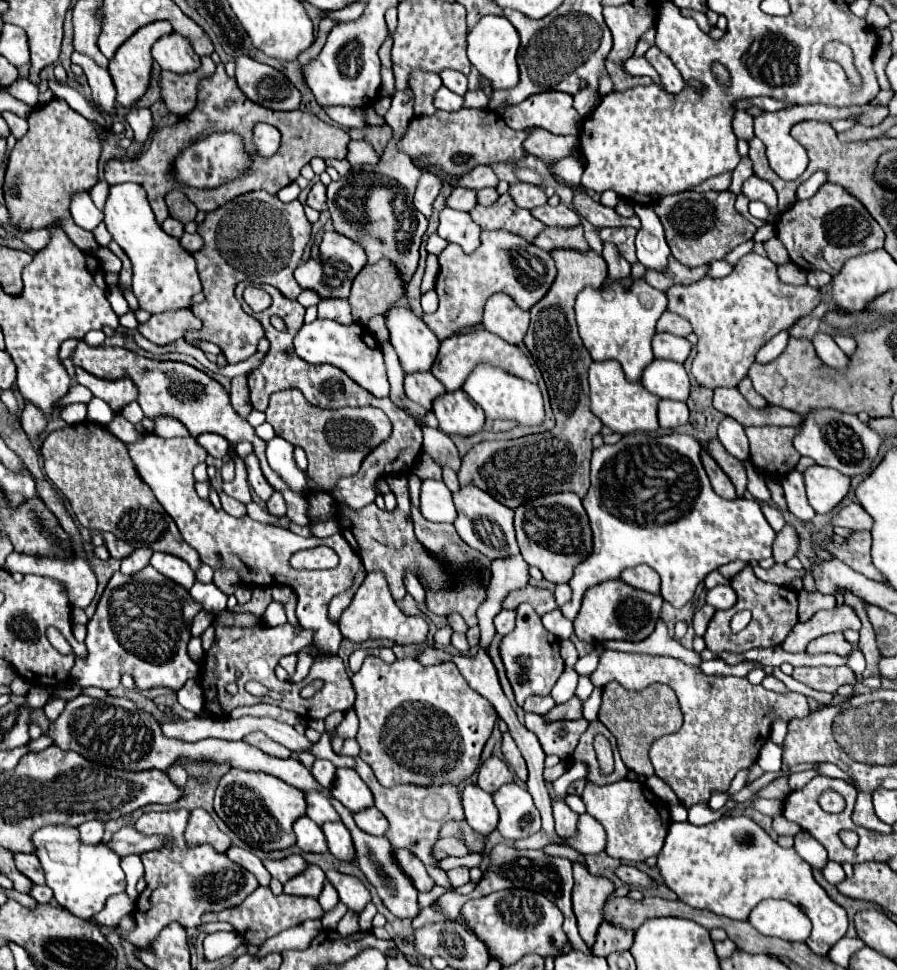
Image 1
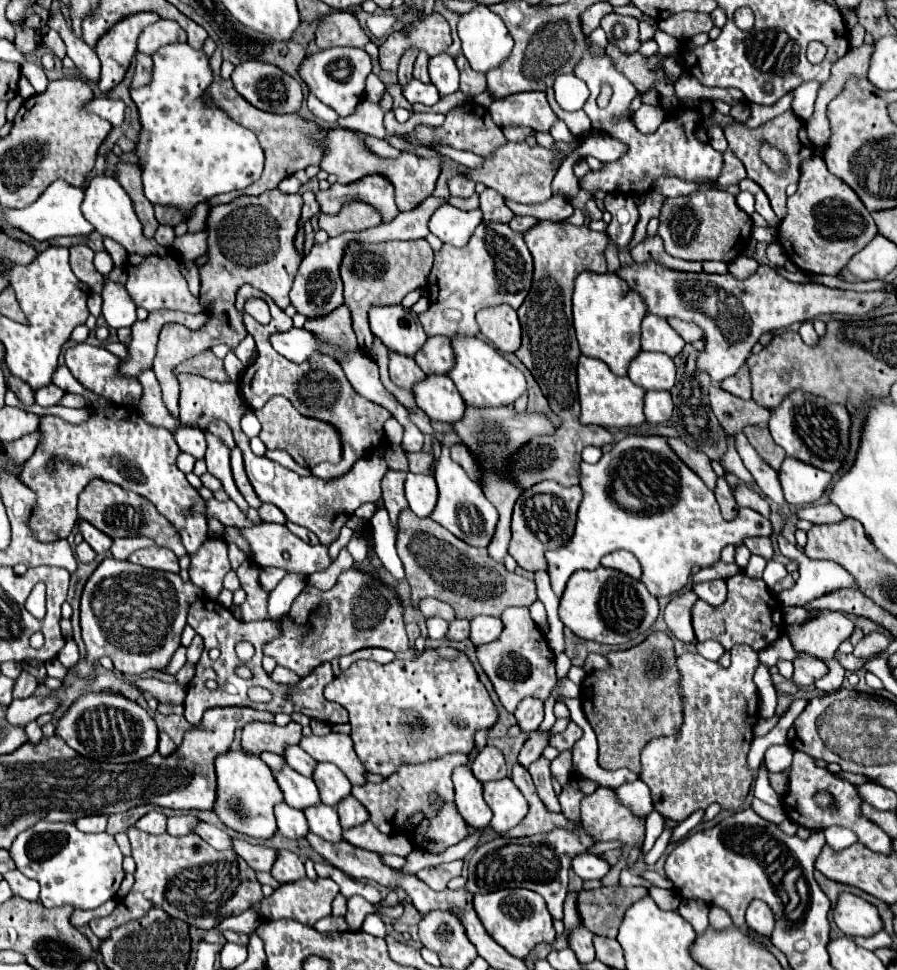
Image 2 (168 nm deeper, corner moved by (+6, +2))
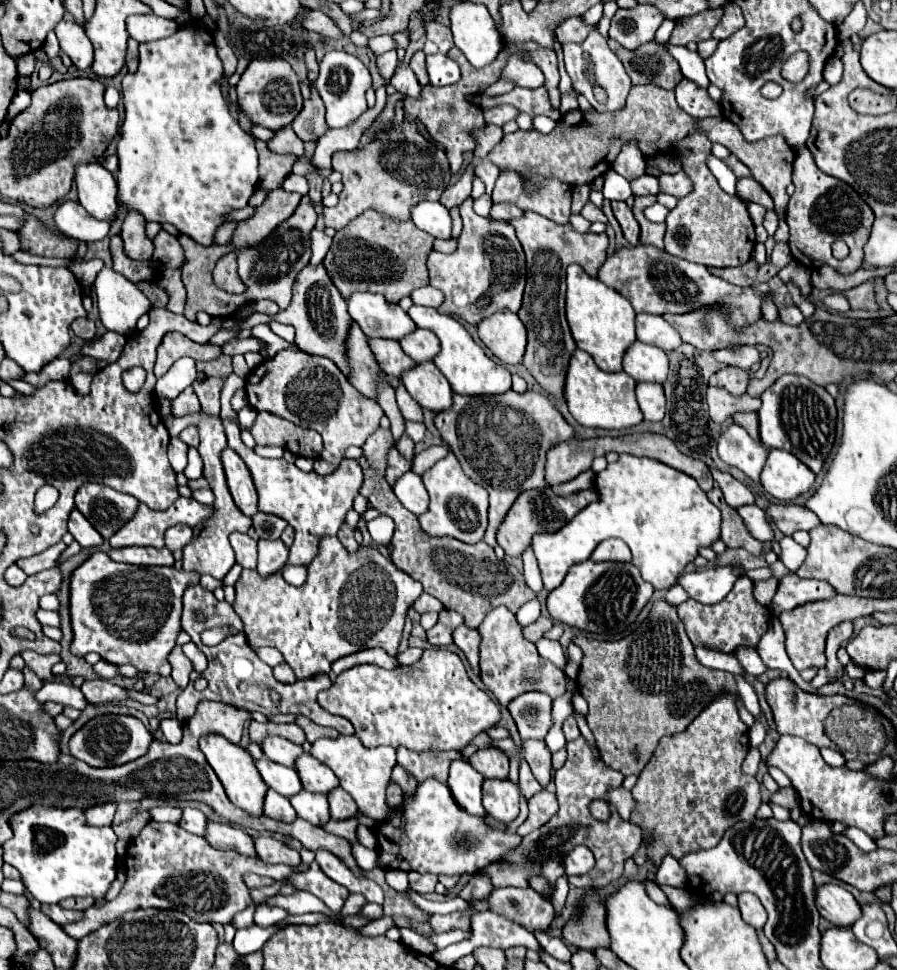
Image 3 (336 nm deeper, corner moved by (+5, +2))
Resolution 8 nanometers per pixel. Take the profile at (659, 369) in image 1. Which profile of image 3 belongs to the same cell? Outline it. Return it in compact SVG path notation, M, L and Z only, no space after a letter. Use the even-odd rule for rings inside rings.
M634 342L624 354L624 372L636 382L658 382L668 378L668 356L654 346Z

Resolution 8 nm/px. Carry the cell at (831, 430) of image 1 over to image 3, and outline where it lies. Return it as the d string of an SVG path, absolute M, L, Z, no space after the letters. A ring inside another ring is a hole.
M780 376L770 390L762 396L762 408L758 410L760 418L760 438L770 448L780 448L794 454L802 460L814 474L818 474L828 458L834 438L836 438L836 402L818 384L810 382L804 376Z

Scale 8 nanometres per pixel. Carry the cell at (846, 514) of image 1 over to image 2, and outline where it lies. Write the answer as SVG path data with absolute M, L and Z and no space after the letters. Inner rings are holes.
M815 504L815 506L799 508L797 518L809 520L811 524L831 524L831 522L841 522L843 514L833 504Z

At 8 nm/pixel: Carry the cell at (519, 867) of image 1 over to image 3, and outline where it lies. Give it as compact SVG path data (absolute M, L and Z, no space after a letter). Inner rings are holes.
M584 738L568 742L566 750L568 750L568 760L554 774L556 796L558 796L558 804L560 804L558 814L548 824L538 828L536 832L524 836L520 846L510 848L500 860L484 866L482 870L472 872L472 874L462 874L460 882L456 886L452 886L448 890L448 894L460 892L460 888L464 888L464 884L468 884L470 878L480 876L480 874L490 876L494 888L502 888L502 886L528 888L532 876L544 876L548 880L550 890L554 892L556 880L562 876L562 870L564 870L564 866L562 866L564 856L568 852L572 852L572 848L578 844L588 844L588 848L594 850L594 856L598 856L598 868L604 868L604 886L612 884L614 880L618 880L622 876L624 858L630 858L638 850L638 846L642 842L642 830L640 830L640 826L636 826L632 822L624 822L612 806L610 806L610 810L612 810L610 822L596 822L596 818L592 818L592 814L588 810L588 804L596 798L606 800L606 790L612 786L620 786L624 776L620 772L604 766L604 762L598 758L598 754L588 748Z

